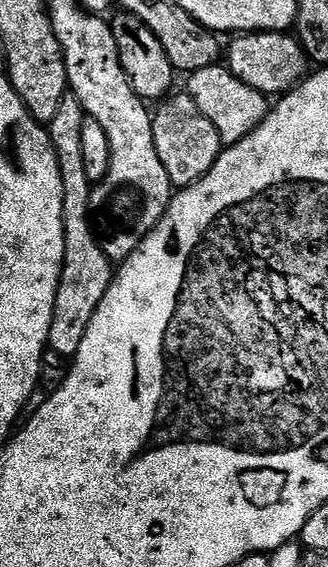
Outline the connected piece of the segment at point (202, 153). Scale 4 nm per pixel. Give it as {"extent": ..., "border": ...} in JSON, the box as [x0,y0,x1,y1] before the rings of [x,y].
{"extent":[152,93,223,189],"border":[[[188,93],[174,94],[160,104],[158,111],[152,112],[153,136],[155,137],[155,153],[159,153],[159,161],[163,161],[163,169],[167,169],[167,177],[174,188],[184,189],[197,183],[215,165],[221,156],[223,144],[221,135],[199,113],[199,105]]]}

